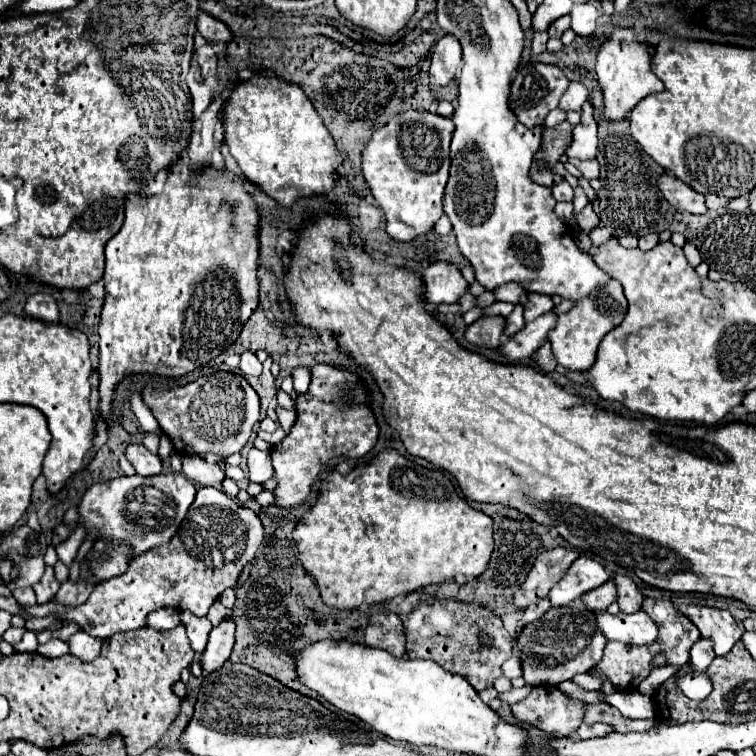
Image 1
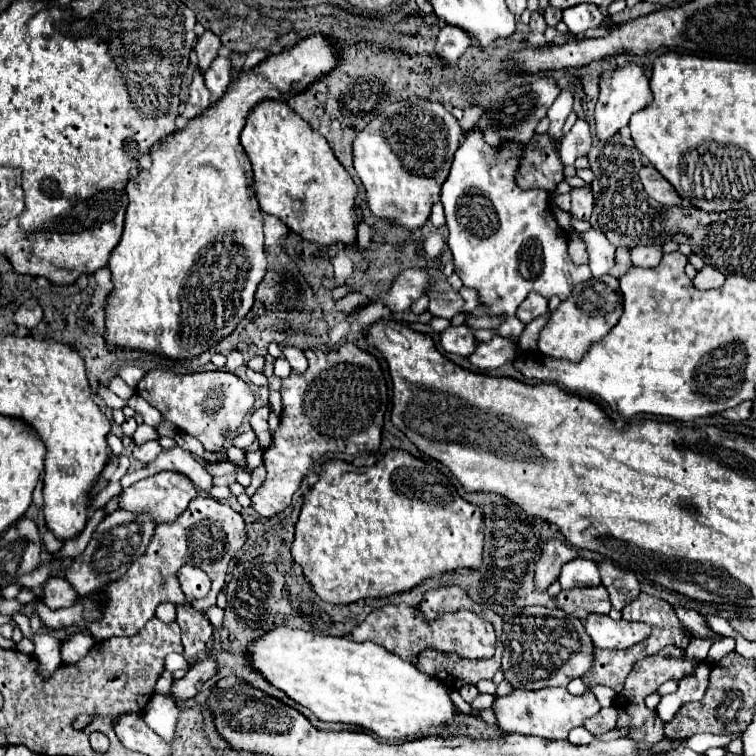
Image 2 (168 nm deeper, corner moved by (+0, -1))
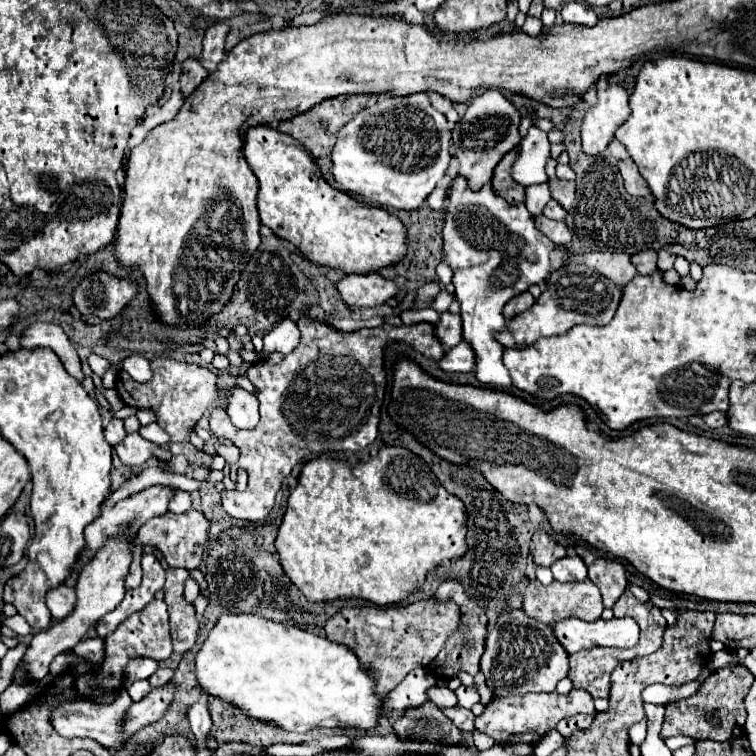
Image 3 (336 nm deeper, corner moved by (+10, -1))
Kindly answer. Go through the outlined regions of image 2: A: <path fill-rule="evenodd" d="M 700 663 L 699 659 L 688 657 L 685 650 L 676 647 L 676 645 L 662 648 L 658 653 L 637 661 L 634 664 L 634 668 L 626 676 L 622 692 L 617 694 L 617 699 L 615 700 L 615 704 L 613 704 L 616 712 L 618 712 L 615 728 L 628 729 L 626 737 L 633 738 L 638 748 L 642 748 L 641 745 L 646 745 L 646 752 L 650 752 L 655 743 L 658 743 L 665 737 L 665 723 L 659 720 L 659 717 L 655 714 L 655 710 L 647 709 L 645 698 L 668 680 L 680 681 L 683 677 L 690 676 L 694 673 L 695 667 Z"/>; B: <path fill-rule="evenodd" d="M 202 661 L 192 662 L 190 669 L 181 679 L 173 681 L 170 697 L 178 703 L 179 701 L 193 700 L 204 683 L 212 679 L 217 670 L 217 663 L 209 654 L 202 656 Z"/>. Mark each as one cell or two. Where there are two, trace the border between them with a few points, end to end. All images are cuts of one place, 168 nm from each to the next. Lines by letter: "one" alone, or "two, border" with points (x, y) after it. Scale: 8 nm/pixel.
A: one
B: one

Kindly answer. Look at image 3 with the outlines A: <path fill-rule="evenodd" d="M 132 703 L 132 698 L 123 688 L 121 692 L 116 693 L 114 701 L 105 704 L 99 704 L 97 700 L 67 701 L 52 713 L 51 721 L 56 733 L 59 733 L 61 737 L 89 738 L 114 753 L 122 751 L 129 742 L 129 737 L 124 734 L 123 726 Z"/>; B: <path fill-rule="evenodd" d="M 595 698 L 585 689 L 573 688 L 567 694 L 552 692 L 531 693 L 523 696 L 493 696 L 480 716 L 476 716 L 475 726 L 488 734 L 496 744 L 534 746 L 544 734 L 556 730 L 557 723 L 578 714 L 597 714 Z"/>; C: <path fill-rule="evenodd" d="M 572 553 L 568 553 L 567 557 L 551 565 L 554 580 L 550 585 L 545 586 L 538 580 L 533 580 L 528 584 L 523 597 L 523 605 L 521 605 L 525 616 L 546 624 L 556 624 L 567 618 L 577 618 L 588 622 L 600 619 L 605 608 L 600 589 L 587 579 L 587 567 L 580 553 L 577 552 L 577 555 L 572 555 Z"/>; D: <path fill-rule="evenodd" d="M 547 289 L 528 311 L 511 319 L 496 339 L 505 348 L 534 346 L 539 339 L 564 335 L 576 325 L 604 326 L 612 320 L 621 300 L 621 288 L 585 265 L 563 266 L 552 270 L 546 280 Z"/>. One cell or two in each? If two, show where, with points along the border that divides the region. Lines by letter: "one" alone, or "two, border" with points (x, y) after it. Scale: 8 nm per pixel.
A: one
B: one
C: two, border (586, 577), (584, 580), (571, 582), (554, 580)
D: one

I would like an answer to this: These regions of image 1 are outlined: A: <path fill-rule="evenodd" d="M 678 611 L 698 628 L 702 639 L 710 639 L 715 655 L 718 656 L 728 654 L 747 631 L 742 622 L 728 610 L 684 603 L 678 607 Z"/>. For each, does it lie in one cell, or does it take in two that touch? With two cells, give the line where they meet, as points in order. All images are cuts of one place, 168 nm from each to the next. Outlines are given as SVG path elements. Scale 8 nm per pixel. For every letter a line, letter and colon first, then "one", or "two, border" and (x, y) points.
A: one

